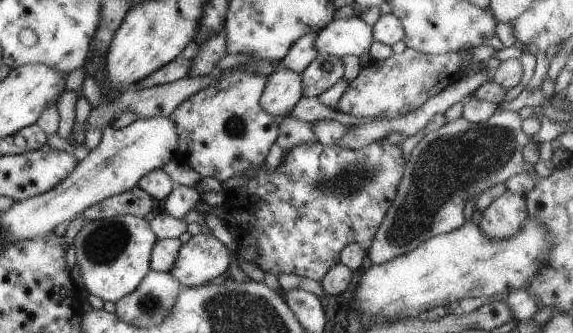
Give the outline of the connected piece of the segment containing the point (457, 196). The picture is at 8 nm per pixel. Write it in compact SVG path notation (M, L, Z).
M496 111L489 119L479 123L471 123L461 116L454 121L446 121L439 129L429 131L421 141L415 145L407 163L401 185L393 203L385 214L383 223L369 243L368 259L373 264L382 264L405 252L413 251L430 237L444 234L465 223L464 209L467 201L475 199L477 195L494 189L498 183L504 184L510 177L521 172L533 173L534 165L523 159L523 147L531 141L521 128L519 111Z

